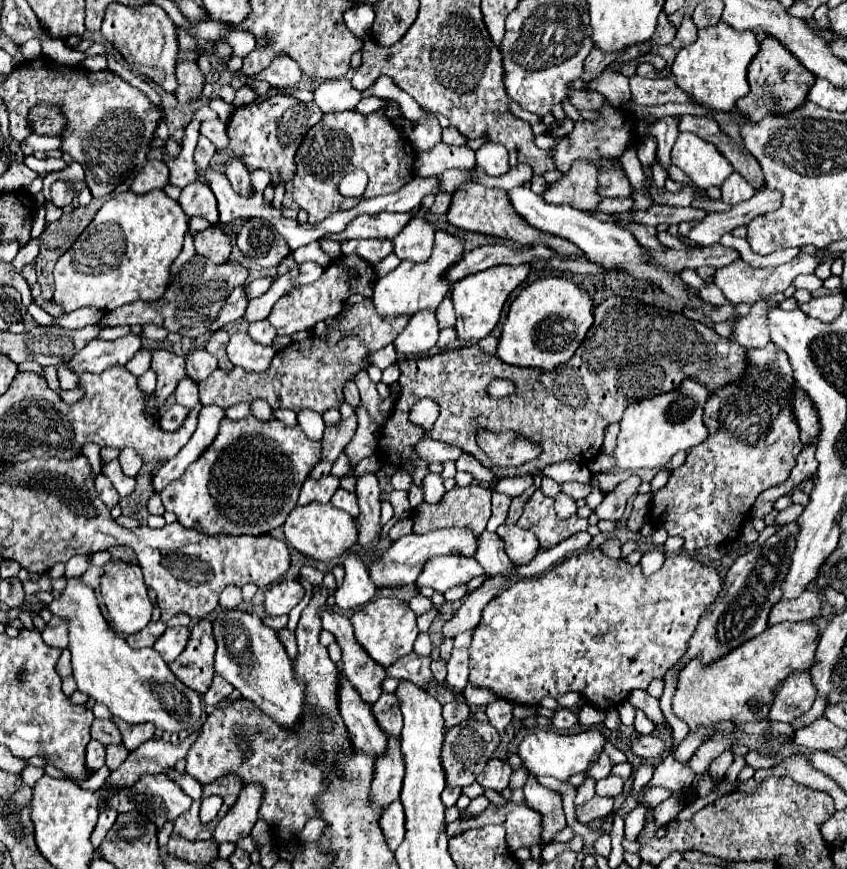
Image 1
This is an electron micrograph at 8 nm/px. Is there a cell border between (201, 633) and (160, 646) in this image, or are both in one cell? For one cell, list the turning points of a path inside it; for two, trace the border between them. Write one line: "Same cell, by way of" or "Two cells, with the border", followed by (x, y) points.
Two cells, with the border (168, 664), (175, 661), (185, 650), (189, 642), (190, 631)

